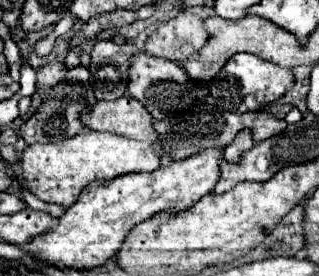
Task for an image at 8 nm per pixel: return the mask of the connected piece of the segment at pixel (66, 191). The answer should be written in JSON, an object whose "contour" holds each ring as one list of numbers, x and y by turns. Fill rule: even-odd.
{"contour":[[81,132,63,144,33,144,21,156,23,176,33,194,41,200,69,208,89,182,109,182,129,172,151,172,159,168,151,144,111,132]]}

